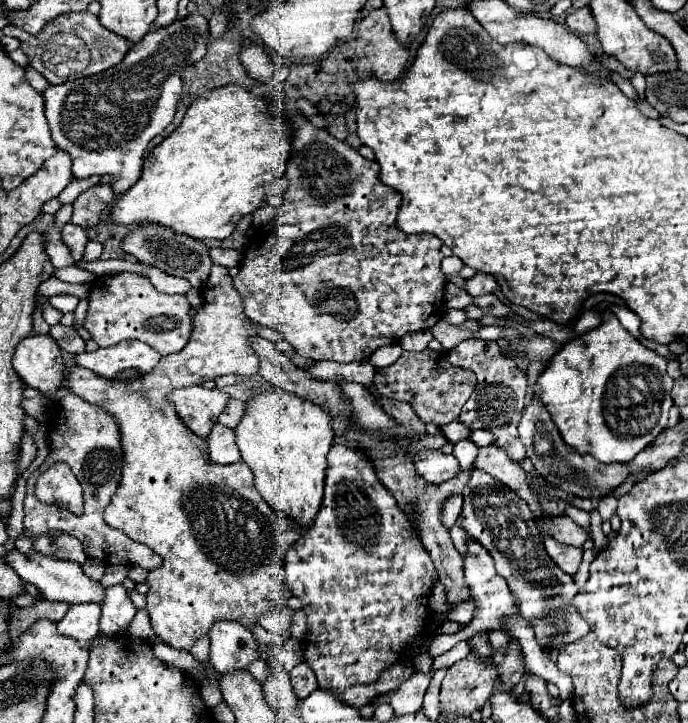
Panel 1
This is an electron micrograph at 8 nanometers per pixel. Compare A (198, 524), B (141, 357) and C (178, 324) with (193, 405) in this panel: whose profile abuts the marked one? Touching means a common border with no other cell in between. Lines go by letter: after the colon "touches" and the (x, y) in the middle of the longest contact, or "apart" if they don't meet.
A: touches (177, 413)
B: apart
C: apart

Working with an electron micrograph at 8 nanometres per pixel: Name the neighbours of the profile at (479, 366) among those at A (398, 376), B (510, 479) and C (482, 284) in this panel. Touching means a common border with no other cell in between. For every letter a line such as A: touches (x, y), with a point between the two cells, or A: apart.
A: touches (474, 377)
B: touches (507, 454)
C: apart

